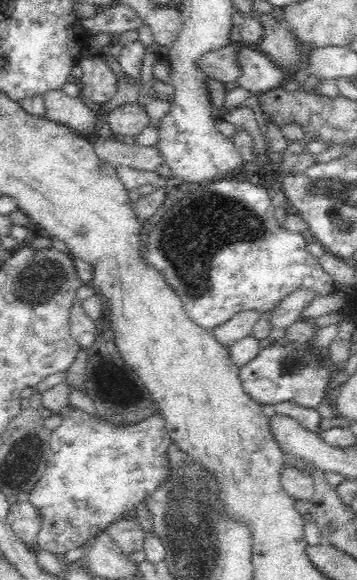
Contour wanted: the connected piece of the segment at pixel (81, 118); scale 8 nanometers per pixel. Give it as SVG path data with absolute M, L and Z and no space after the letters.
M62 89L48 91L42 97L46 105L44 119L60 123L74 133L92 133L92 129L100 121L98 111L90 111L80 97L68 97Z

